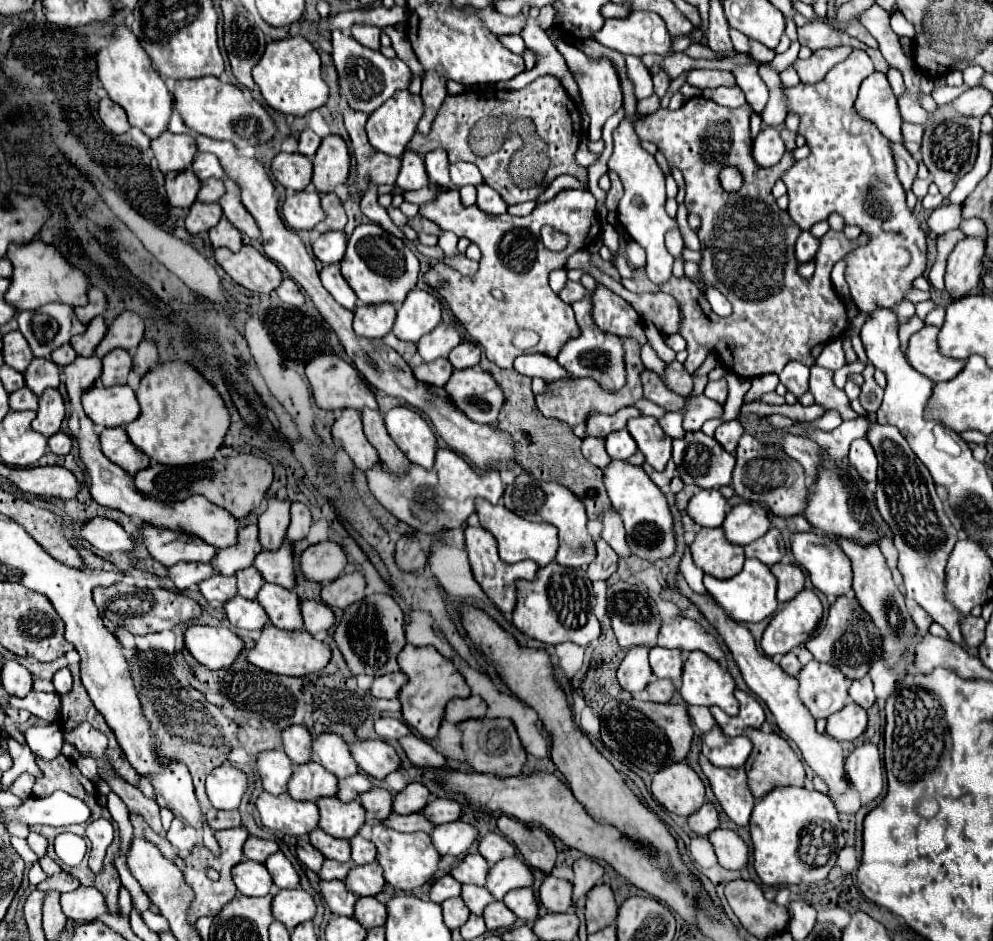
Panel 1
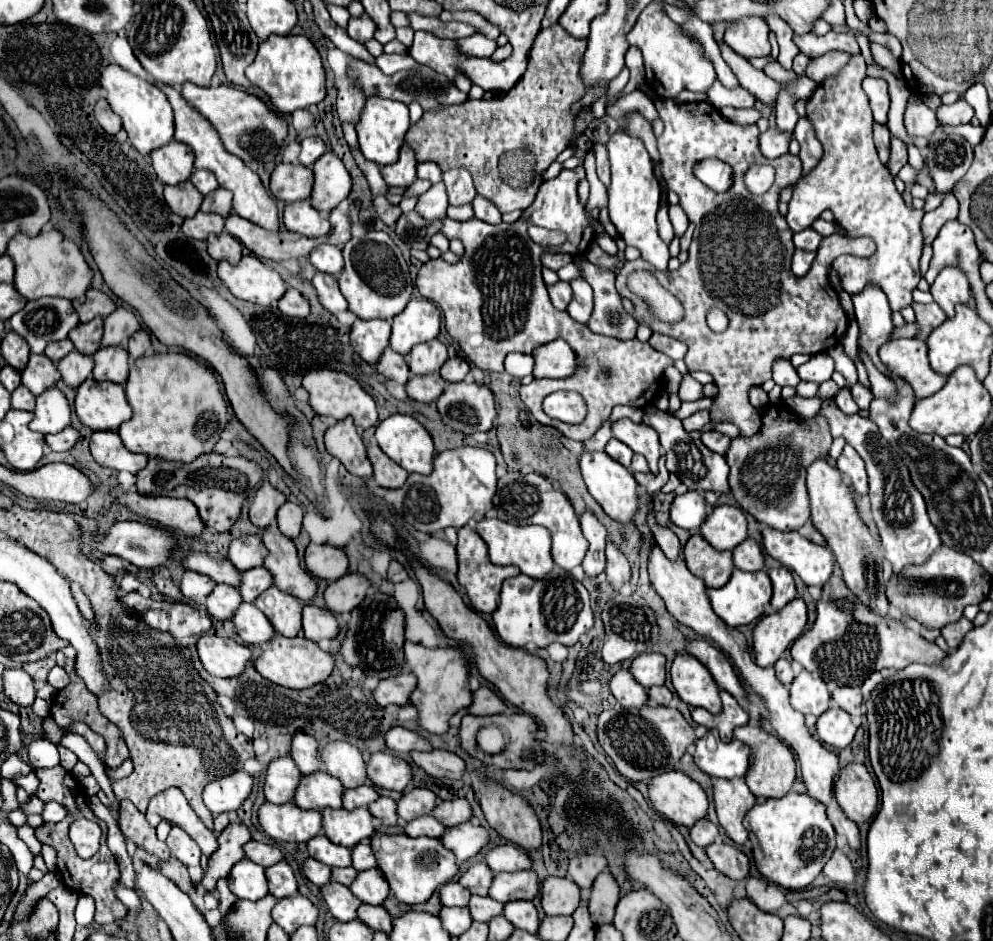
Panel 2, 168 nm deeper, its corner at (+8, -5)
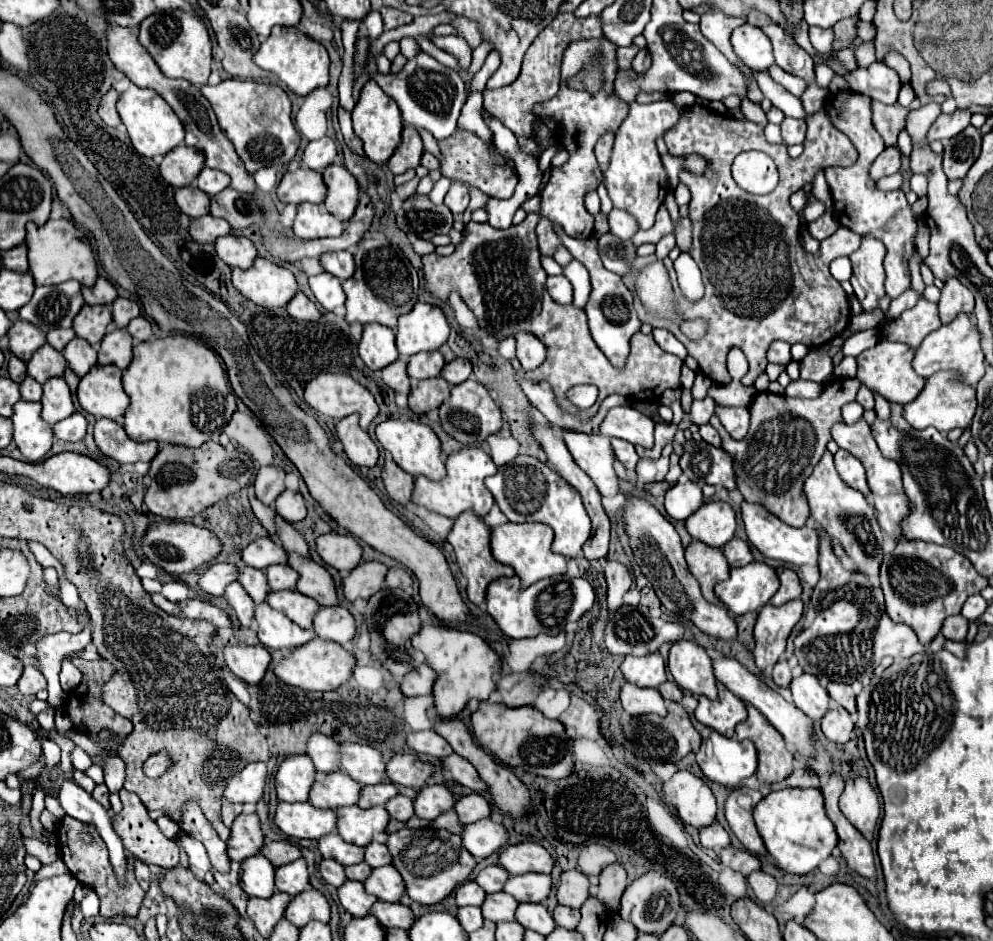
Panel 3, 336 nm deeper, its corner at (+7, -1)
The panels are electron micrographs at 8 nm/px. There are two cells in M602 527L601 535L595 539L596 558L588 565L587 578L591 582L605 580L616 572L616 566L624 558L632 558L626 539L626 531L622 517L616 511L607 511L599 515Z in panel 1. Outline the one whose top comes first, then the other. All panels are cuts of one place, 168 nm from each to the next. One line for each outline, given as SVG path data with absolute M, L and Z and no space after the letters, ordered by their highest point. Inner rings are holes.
M607 511L599 515L599 519L604 527L600 537L613 548L618 554L619 559L624 561L624 558L632 558L630 547L626 539L626 531L622 517L616 511Z
M598 536L595 539L595 546L597 550L596 558L588 565L587 578L591 582L605 580L610 582L610 576L616 572L616 566L621 564L618 554L616 554L602 537Z

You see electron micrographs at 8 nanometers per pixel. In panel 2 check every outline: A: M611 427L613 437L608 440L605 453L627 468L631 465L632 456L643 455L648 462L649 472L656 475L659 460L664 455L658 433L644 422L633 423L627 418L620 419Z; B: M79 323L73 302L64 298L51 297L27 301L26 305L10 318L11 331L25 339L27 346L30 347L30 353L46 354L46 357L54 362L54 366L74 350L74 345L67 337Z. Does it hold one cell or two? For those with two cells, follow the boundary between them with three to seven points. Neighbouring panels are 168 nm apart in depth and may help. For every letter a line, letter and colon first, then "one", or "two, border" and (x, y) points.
A: two, border (613, 436), (621, 440), (635, 453)
B: two, border (66, 338), (52, 341), (44, 349), (45, 353)

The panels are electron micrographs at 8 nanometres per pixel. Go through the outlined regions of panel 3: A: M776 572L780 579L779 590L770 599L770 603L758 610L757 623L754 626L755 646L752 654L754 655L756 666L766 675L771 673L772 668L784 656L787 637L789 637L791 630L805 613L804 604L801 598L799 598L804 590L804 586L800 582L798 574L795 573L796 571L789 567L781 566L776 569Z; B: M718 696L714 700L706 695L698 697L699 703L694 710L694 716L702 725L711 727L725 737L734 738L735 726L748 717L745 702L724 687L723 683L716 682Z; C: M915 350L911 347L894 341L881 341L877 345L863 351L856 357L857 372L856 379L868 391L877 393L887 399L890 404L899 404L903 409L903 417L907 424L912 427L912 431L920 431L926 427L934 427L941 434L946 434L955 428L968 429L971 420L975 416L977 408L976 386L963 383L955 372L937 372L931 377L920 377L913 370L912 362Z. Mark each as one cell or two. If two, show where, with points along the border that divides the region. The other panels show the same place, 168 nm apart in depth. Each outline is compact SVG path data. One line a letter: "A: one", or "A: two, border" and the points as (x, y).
A: two, border (798, 598), (779, 605), (769, 603)
B: one
C: two, border (925, 378), (920, 391), (909, 402), (901, 405)

